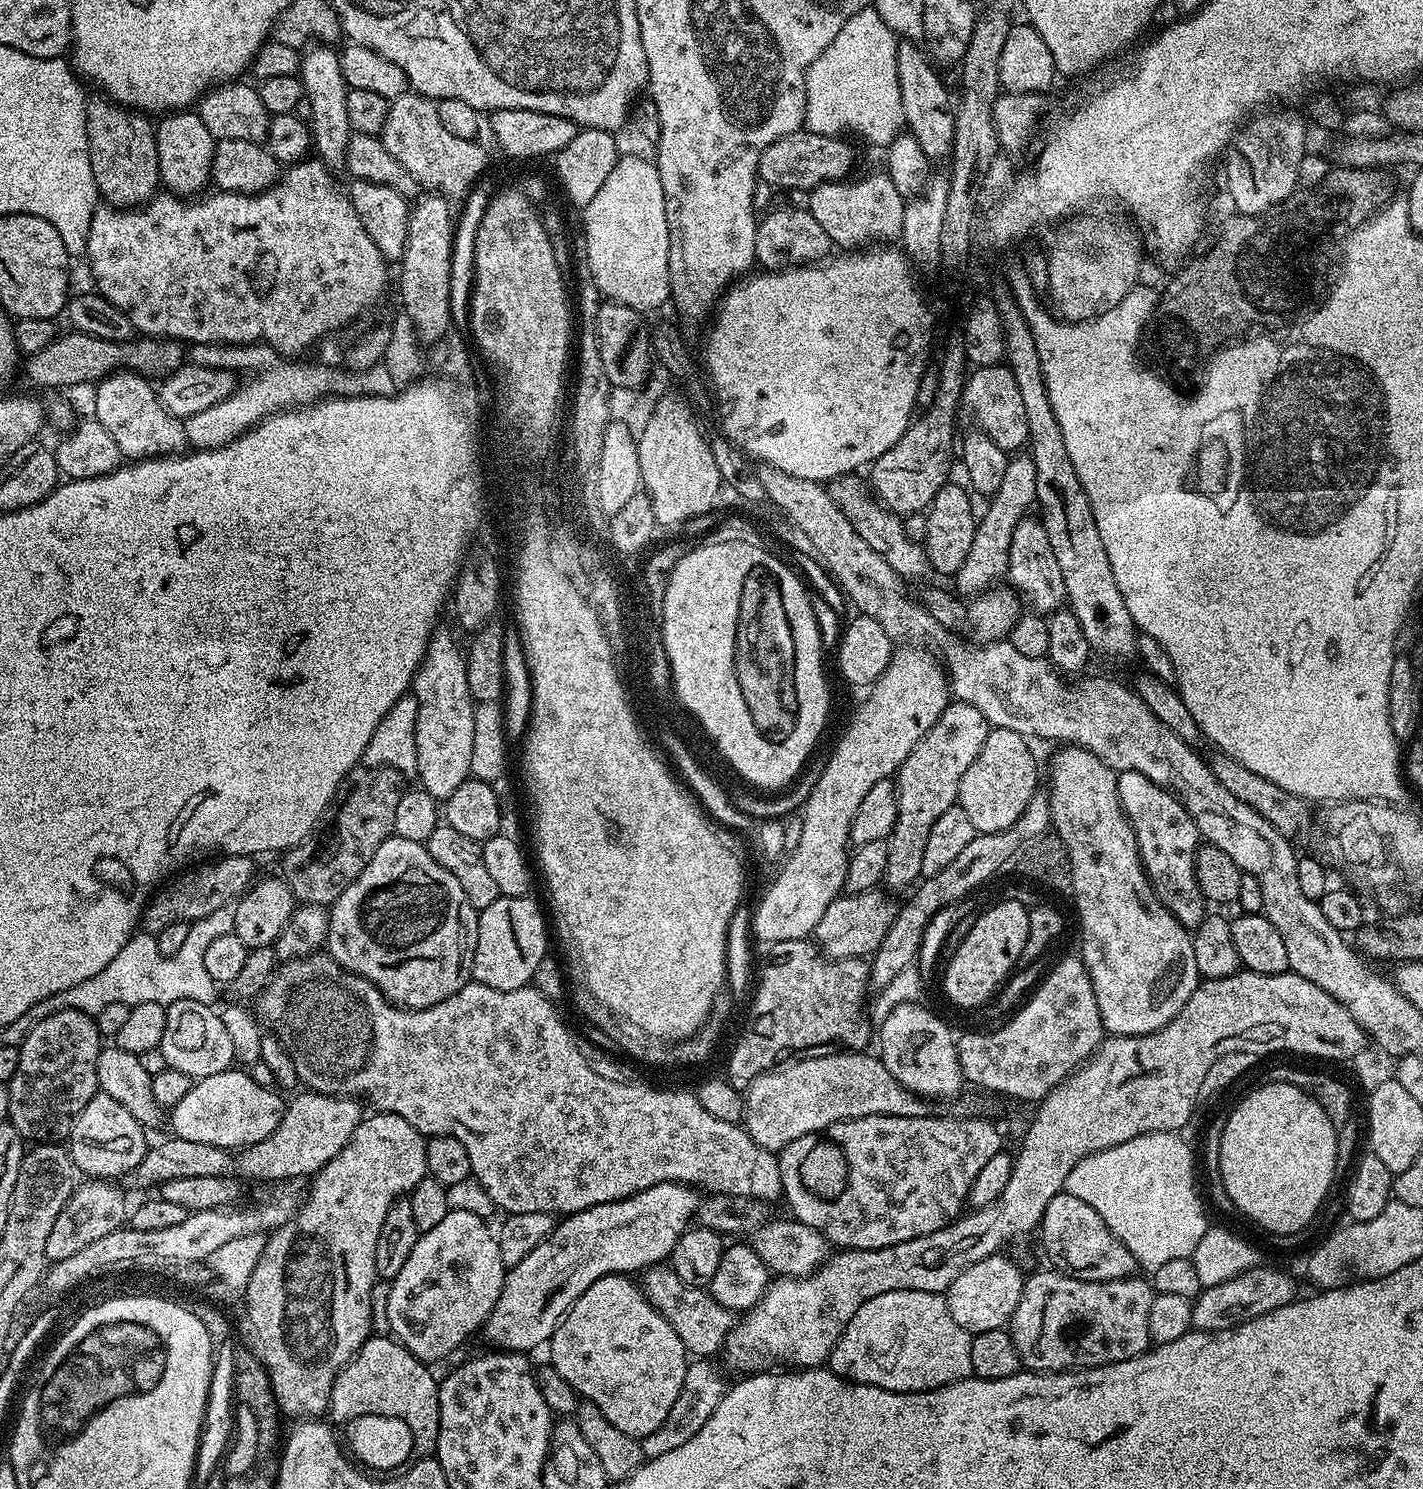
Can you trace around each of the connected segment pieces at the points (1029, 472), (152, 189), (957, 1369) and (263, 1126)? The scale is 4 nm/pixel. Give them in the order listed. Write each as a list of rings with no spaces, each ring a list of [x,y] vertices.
[[[1016,454],[1009,459],[1006,475],[1002,478],[1002,486],[990,497],[987,504],[988,509],[985,510],[984,516],[982,512],[976,525],[970,554],[966,554],[966,562],[962,562],[954,577],[954,583],[962,591],[972,592],[971,594],[988,591],[1008,575],[1010,538],[1014,538],[1018,522],[1029,515],[1028,507],[1036,504],[1036,471],[1031,455]]]
[[[103,94],[93,95],[87,103],[90,167],[99,195],[113,208],[127,210],[147,204],[161,187],[153,121],[143,111],[126,108]]]
[[[894,1290],[878,1294],[858,1306],[854,1318],[850,1318],[846,1330],[842,1330],[834,1350],[829,1354],[827,1367],[835,1376],[851,1380],[853,1384],[869,1384],[895,1392],[925,1392],[972,1375],[972,1337],[951,1317],[945,1295],[922,1290]]]
[[[229,1070],[222,1074],[210,1074],[195,1081],[182,1102],[170,1110],[172,1116],[171,1135],[177,1140],[186,1142],[206,1142],[206,1146],[218,1146],[229,1150],[241,1150],[254,1143],[262,1142],[274,1134],[275,1128],[282,1122],[286,1100],[275,1087],[263,1088],[244,1070]]]

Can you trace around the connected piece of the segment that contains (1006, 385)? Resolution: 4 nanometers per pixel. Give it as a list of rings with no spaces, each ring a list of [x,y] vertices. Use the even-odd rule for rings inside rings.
[[[1001,363],[992,367],[976,368],[964,381],[962,408],[976,419],[975,427],[988,435],[1003,452],[1012,454],[1027,445],[1026,409],[1011,368]]]

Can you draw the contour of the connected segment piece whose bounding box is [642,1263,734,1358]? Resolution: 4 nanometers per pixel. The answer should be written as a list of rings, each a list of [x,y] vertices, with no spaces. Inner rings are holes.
[[[667,1263],[654,1264],[647,1269],[642,1276],[642,1287],[644,1296],[654,1306],[654,1310],[658,1310],[658,1314],[662,1314],[662,1318],[666,1318],[666,1322],[674,1326],[674,1334],[682,1338],[682,1346],[688,1351],[689,1357],[712,1358],[716,1351],[717,1355],[724,1348],[724,1340],[728,1337],[728,1332],[734,1323],[734,1314],[718,1302],[714,1302],[708,1291],[703,1288],[686,1286],[686,1282],[682,1282],[682,1278],[678,1278],[678,1274],[674,1274],[674,1270]]]

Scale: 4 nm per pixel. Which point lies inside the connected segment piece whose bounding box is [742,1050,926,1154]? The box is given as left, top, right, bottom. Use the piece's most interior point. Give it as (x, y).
(800, 1096)

